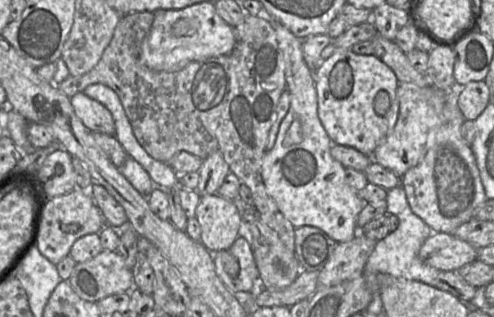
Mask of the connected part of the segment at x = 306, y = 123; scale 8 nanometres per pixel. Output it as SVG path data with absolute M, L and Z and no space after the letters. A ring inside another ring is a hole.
M274 22L274 27L285 62L291 103L275 144L263 159L261 175L266 191L295 228L317 227L337 243L350 241L359 232L356 222L365 202L347 184L345 167L330 154L333 142L318 117L315 76L304 60L302 40L278 22Z

